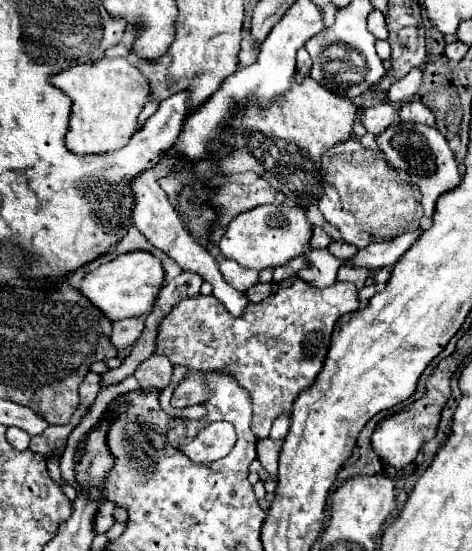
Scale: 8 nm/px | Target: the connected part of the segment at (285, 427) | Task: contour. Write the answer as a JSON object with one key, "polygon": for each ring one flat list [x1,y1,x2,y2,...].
{"polygon":[[281,415,281,419,275,419,269,437,271,439,285,439,287,437,287,431,289,431,289,417,287,415]]}

